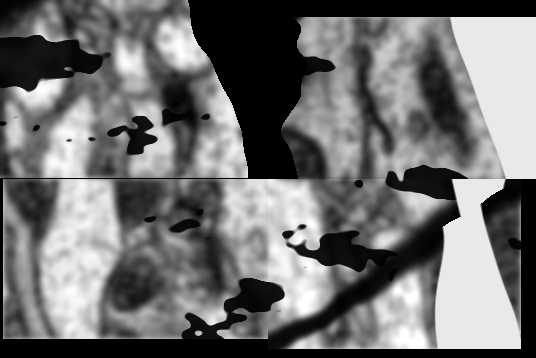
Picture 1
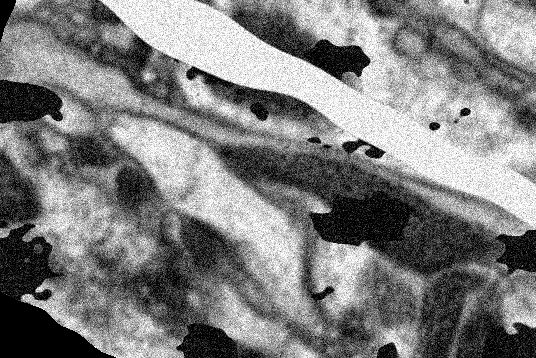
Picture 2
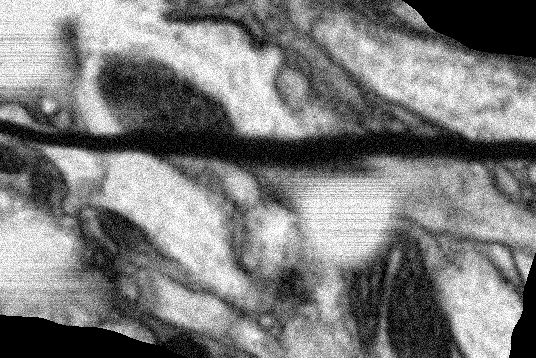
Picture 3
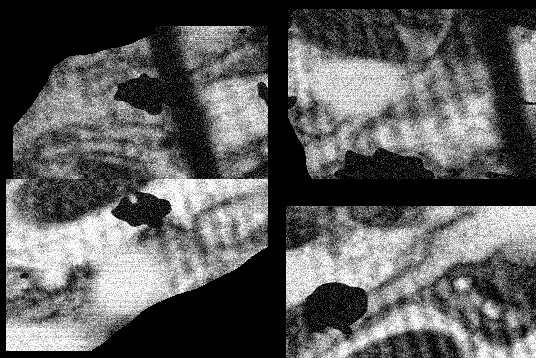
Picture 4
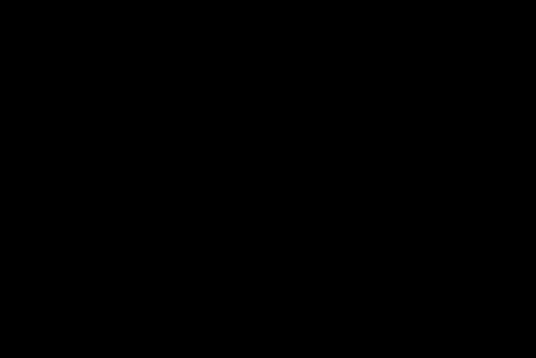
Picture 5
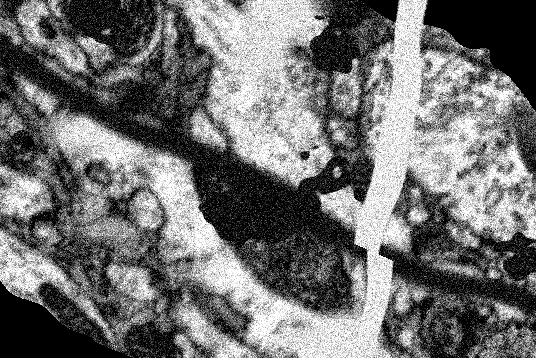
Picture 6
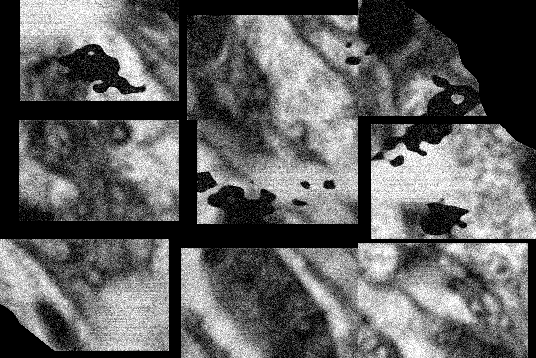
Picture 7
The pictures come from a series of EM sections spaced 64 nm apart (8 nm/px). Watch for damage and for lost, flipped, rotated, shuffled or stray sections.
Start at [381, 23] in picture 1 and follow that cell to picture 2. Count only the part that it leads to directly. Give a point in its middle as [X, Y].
[407, 41]

